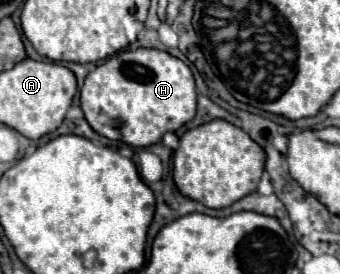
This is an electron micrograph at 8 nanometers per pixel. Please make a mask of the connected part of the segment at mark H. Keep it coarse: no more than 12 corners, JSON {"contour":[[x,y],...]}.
{"contour":[[165,50],[85,78],[97,134],[147,148],[193,120],[195,78]]}

